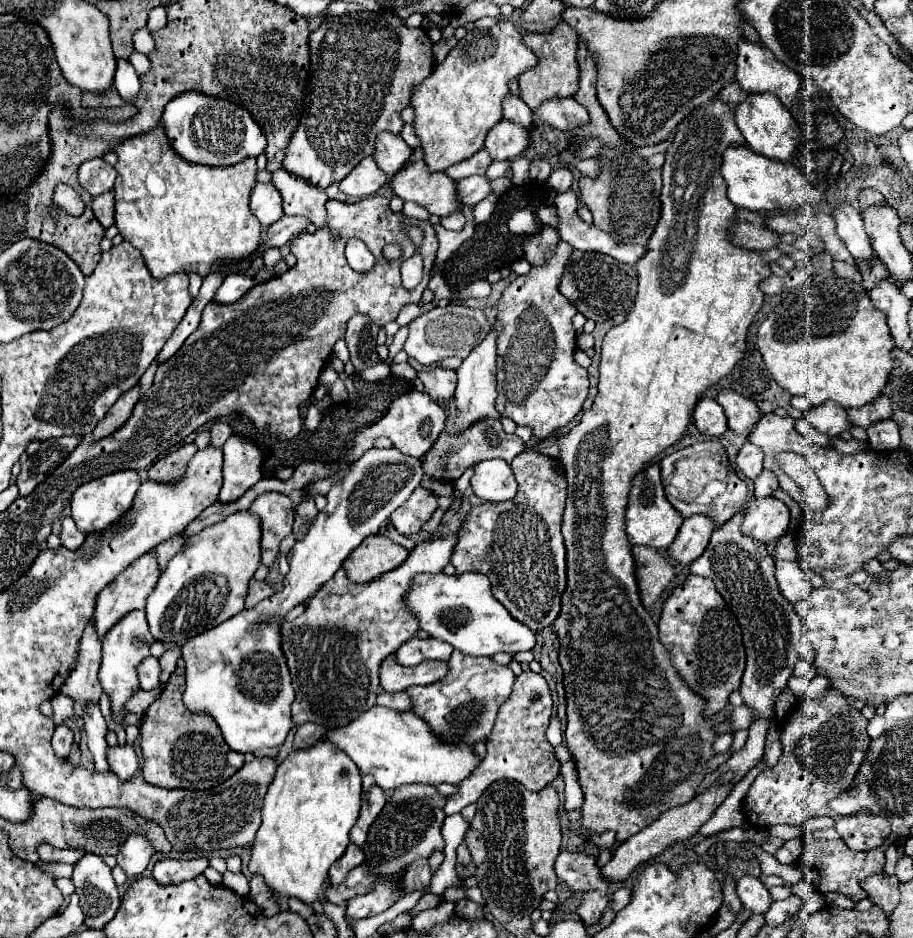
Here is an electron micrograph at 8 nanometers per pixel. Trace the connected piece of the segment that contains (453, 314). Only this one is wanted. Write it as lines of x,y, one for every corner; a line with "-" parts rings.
449,303
447,307
435,307
409,323
409,337
405,341
405,353
417,359
421,365
437,365
447,357
465,359
483,337
491,331
491,323
483,309
465,307
461,303

